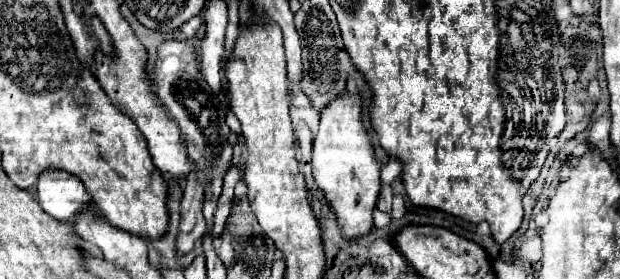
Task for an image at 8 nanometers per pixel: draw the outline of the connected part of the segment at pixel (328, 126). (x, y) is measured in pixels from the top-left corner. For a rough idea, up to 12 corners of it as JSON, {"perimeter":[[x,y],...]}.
{"perimeter":[[361,96],[321,112],[313,178],[341,236],[373,228],[379,164]]}

